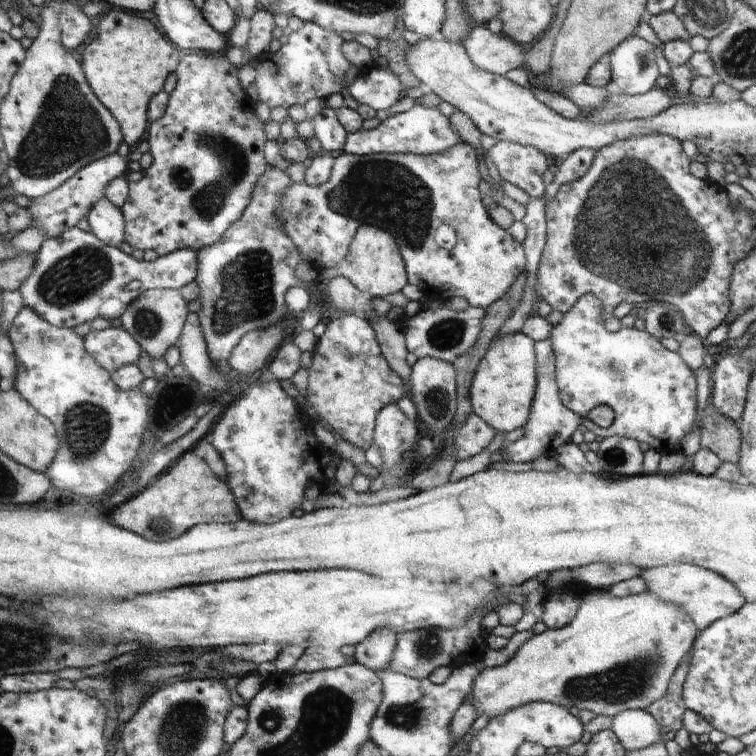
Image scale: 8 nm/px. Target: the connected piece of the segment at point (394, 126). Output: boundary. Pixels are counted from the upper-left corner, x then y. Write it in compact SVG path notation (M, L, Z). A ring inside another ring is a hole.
M416 104L405 112L386 118L373 129L360 129L348 133L341 148L346 154L366 156L375 154L418 154L422 156L444 155L451 148L462 144L463 140L452 130L449 116L444 116L438 108L426 108Z

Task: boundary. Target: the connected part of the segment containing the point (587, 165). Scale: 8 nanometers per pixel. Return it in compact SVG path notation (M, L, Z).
M580 148L578 151L571 152L568 158L559 160L558 172L544 192L544 202L550 202L552 198L556 198L556 193L562 184L574 182L586 175L594 164L596 154L594 148Z

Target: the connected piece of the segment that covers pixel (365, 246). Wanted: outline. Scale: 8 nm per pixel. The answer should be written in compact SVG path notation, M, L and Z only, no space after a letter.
M364 224L359 227L355 239L352 240L351 251L344 258L340 260L340 264L325 270L323 278L345 276L372 298L396 296L396 292L404 292L404 288L408 288L408 270L399 244L390 232L379 225Z

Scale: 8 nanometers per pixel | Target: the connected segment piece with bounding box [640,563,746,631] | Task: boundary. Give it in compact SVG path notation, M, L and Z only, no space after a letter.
M678 563L661 567L643 569L640 574L646 580L646 590L656 593L660 600L675 604L683 609L686 616L691 616L695 621L698 631L704 630L714 624L716 620L734 615L740 607L744 606L746 598L736 588L735 584L726 580L720 573L712 572L696 565Z

